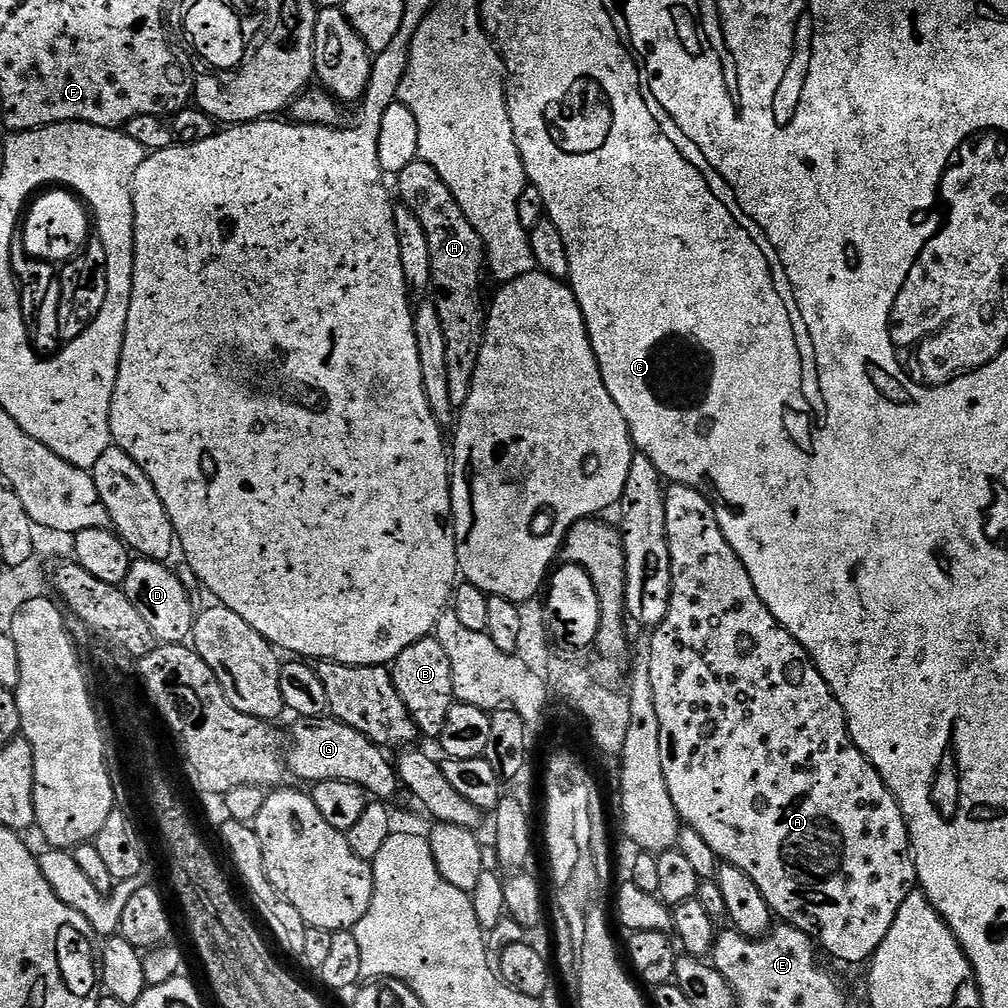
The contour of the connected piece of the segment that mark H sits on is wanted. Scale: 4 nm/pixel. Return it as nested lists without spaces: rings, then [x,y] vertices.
[[[417,158],[395,177],[394,188],[400,191],[399,203],[413,212],[422,224],[429,242],[431,287],[436,288],[434,303],[438,318],[442,318],[442,330],[446,330],[446,375],[450,377],[450,402],[459,406],[466,402],[470,386],[474,382],[474,370],[478,366],[480,347],[484,341],[486,300],[480,297],[480,275],[486,272],[484,243],[470,226],[462,206],[454,202],[454,194],[438,178],[438,170]]]

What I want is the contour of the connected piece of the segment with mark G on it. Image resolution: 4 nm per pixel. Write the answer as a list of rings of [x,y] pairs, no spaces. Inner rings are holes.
[[[324,718],[319,722],[304,722],[296,732],[296,749],[292,757],[287,757],[286,764],[292,767],[292,772],[300,780],[337,780],[350,782],[363,788],[369,797],[380,802],[391,801],[391,796],[398,789],[398,772],[387,760],[385,749],[372,744],[365,734],[354,730],[342,721]]]

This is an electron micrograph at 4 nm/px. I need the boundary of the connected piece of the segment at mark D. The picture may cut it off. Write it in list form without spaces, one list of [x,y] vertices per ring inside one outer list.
[[[133,559],[128,576],[123,582],[124,593],[134,602],[134,610],[146,618],[146,626],[155,634],[157,641],[165,644],[183,644],[192,635],[194,613],[190,598],[182,582],[167,563],[159,560]]]

